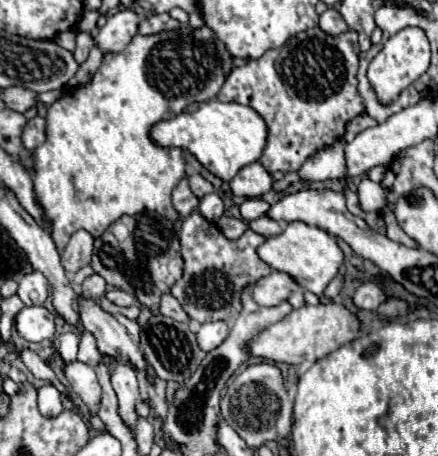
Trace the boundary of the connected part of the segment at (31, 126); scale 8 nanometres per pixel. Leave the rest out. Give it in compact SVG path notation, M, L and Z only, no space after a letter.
M42 116L28 120L28 124L22 130L22 144L26 150L34 150L36 146L40 146L44 142L44 136L46 136L44 128L46 128L46 122Z

